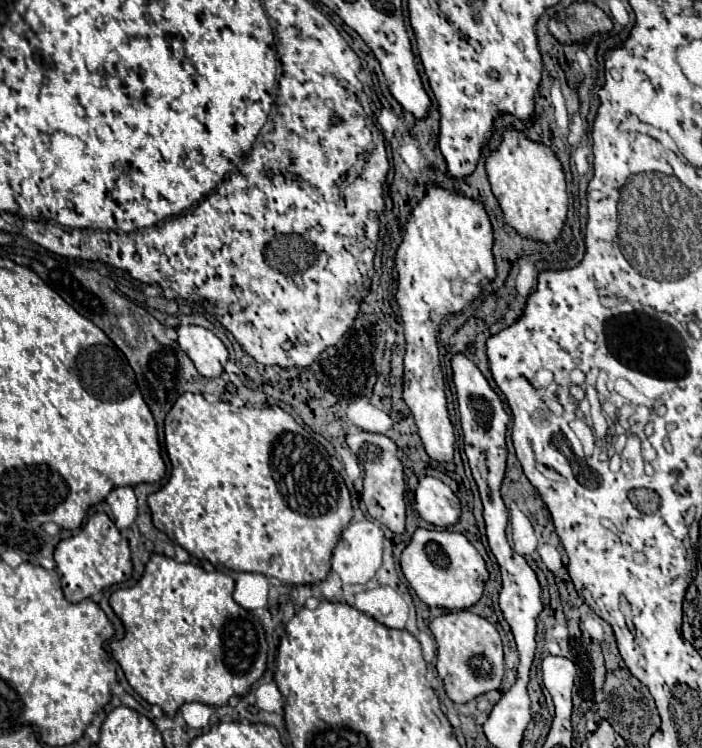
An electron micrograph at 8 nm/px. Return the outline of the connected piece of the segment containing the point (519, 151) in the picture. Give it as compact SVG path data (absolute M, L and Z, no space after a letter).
M507 125L499 147L485 157L485 171L507 223L517 233L541 241L559 237L567 217L567 189L561 161L549 145L527 137L515 125Z

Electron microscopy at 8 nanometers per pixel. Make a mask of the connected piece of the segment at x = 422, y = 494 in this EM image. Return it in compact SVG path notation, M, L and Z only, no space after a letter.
M421 477L415 489L415 507L419 515L437 527L449 527L461 513L455 493L435 477Z

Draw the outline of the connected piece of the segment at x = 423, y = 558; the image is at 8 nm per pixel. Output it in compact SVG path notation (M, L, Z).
M417 529L401 553L401 569L417 597L429 607L467 609L475 605L489 579L479 551L459 531L451 529Z

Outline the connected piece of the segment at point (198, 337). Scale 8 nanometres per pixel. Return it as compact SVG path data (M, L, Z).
M185 325L177 329L177 343L189 355L199 375L213 379L223 373L223 365L229 357L227 347L209 329L197 325Z

